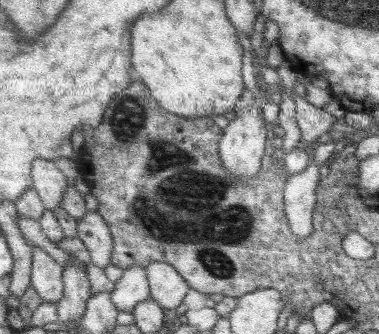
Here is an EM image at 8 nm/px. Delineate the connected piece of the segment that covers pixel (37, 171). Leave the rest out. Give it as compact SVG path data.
M34 160L32 186L43 201L45 209L53 212L53 209L61 206L65 189L67 189L67 179L54 161Z

